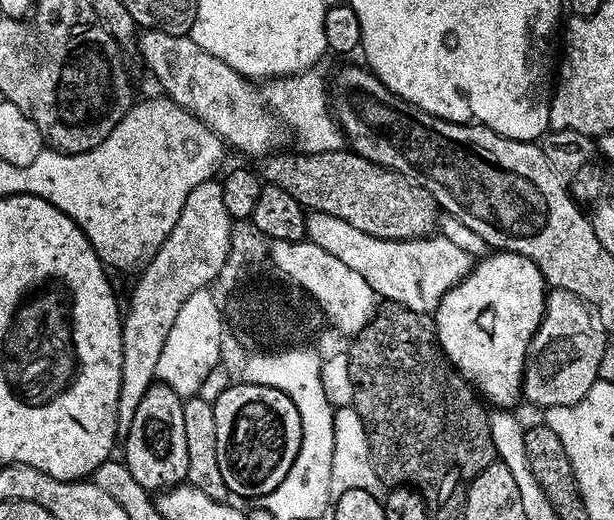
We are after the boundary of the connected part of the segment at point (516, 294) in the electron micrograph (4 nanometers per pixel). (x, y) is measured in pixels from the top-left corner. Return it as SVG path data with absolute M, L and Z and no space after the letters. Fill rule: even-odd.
M494 250L489 254L491 256L483 255L479 264L477 261L454 288L443 294L433 313L434 325L438 328L440 346L458 373L470 381L487 401L490 399L495 409L510 410L523 395L527 352L546 310L548 285L542 271L528 258L505 250Z

